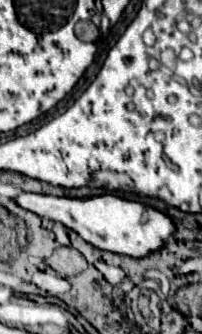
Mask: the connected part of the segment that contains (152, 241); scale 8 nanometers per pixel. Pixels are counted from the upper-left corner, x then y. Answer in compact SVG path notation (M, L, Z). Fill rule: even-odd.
M20 193L16 197L16 203L28 211L38 213L40 217L52 219L62 223L64 227L76 231L86 243L94 245L96 249L128 255L134 259L142 259L154 251L160 251L166 241L176 233L176 225L170 215L150 207L150 221L140 223L140 215L144 211L144 205L138 201L128 201L124 197L102 193L102 195L90 195L90 197L52 197L52 195L36 195L36 193Z

